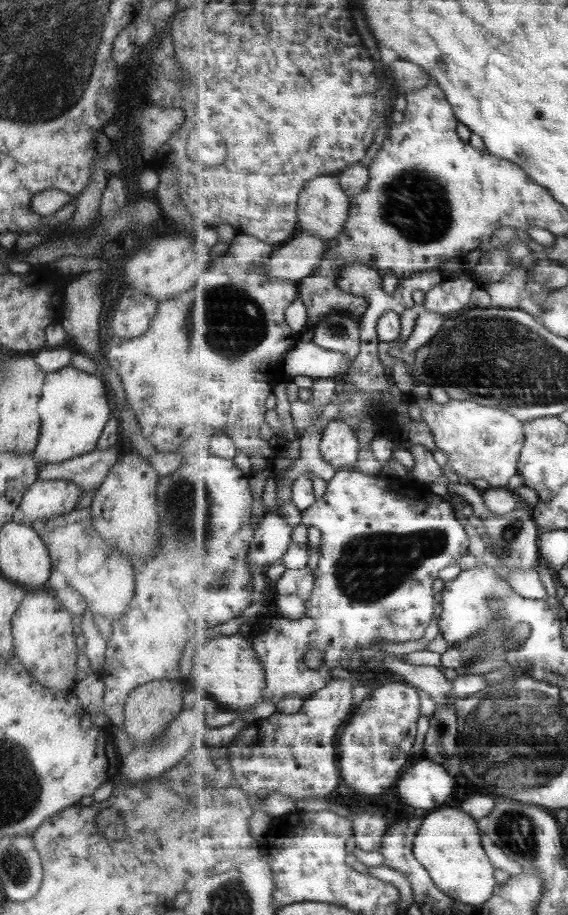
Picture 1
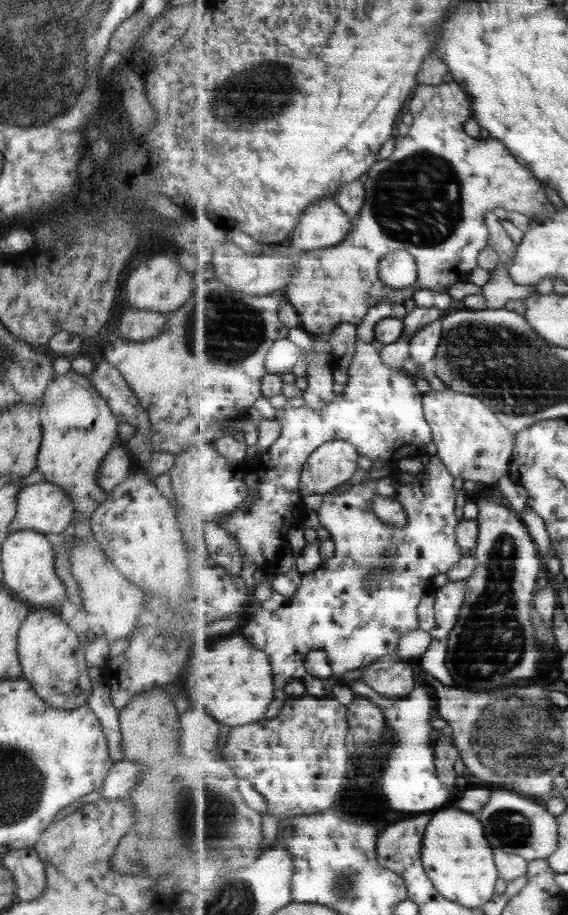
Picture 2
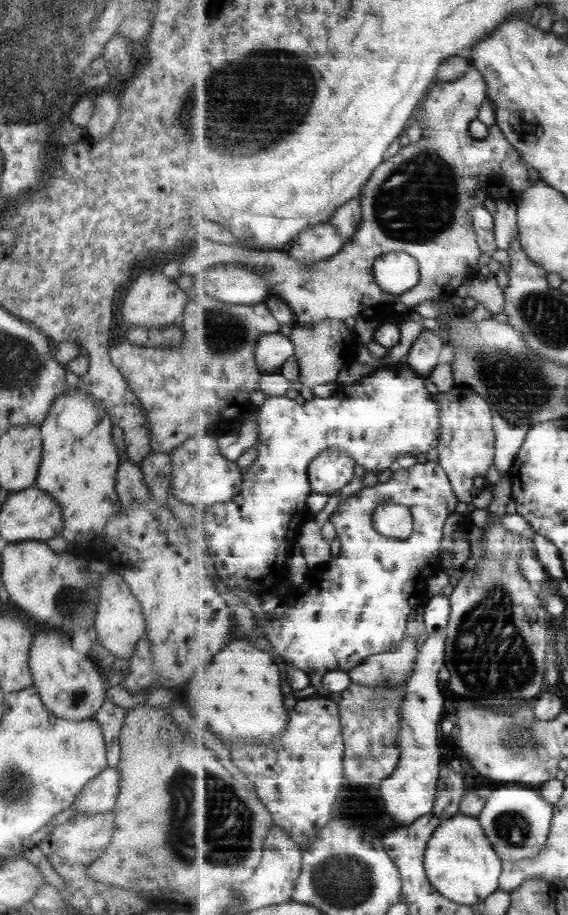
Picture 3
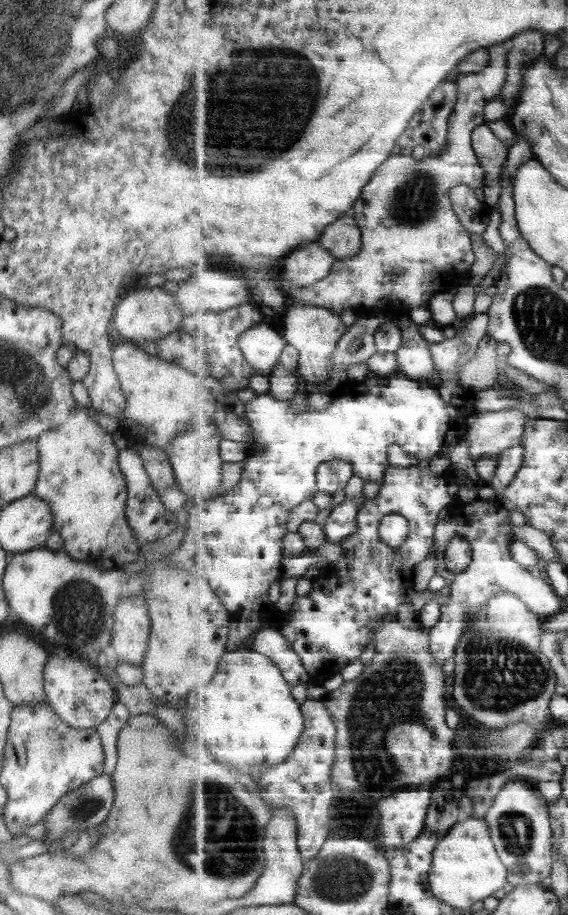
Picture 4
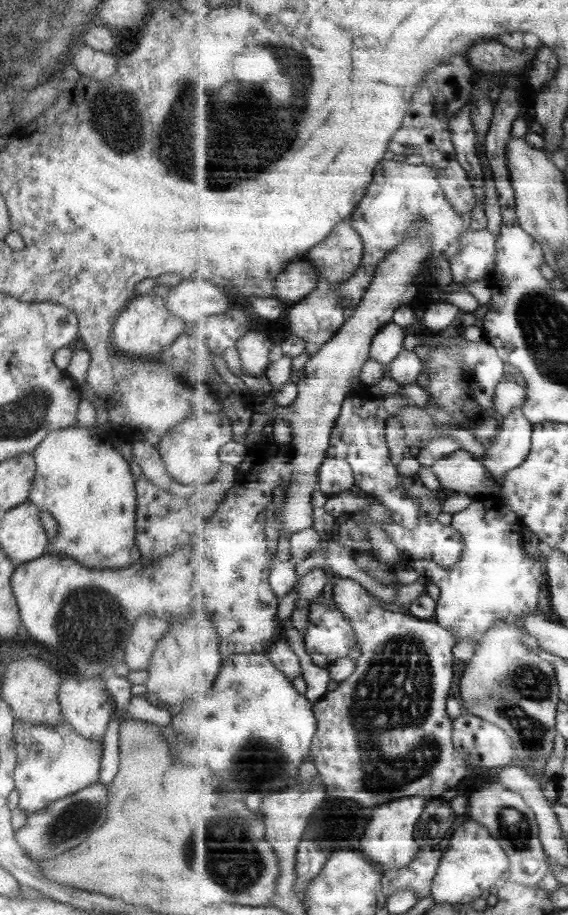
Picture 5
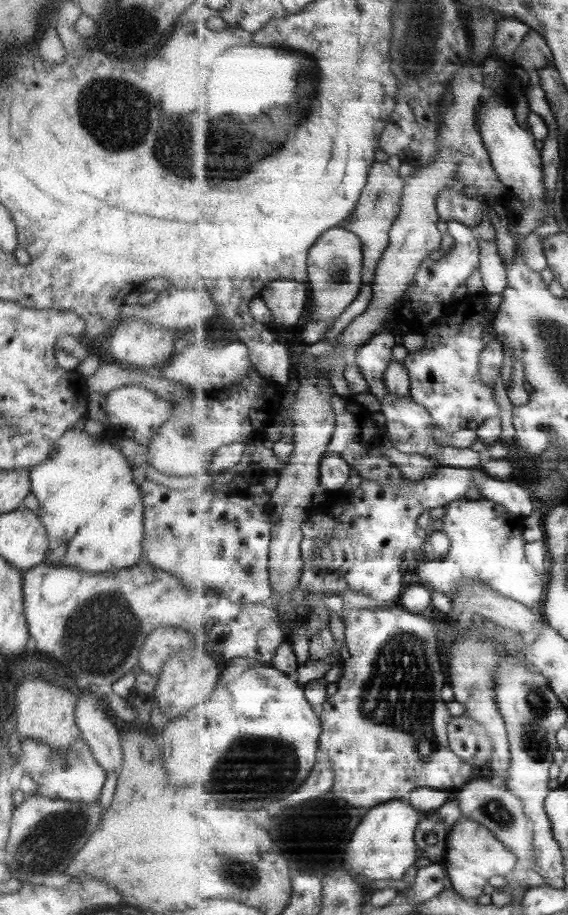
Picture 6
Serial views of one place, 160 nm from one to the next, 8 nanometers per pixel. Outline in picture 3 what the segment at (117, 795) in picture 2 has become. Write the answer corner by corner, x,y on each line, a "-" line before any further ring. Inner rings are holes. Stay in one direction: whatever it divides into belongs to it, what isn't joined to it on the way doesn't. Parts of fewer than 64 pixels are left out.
108,766
83,785
69,807
84,815
106,813
112,810
119,789
119,771

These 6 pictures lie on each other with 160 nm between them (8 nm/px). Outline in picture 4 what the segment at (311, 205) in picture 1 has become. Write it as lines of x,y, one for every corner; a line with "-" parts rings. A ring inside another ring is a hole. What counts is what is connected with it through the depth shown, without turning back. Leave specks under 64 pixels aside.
315,241
286,256
282,268
289,282
304,287
327,278
335,261
336,256
321,241

